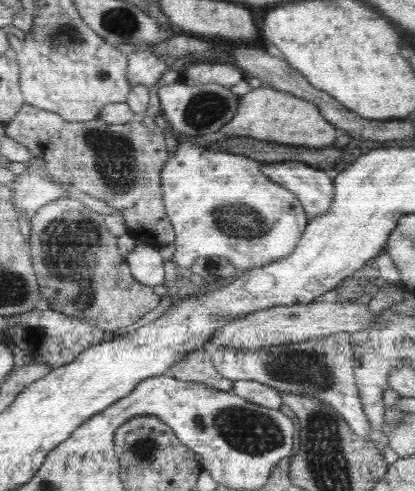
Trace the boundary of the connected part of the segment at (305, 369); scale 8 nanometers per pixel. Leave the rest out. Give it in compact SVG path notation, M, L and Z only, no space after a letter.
M337 333L316 338L314 342L274 345L265 349L242 350L218 346L218 354L210 360L218 373L230 380L253 380L286 394L311 396L329 404L360 437L370 439L370 423L363 411L355 381L355 358L349 333Z

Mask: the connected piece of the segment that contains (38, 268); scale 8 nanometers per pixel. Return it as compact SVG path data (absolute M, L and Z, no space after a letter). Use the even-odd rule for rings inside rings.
M70 196L53 200L34 214L27 246L39 281L42 299L47 300L49 308L66 316L98 325L104 332L112 334L119 328L138 322L146 312L158 306L162 297L158 296L152 287L146 287L130 274L125 255L117 250L116 238L104 226L104 216L93 212L78 199Z

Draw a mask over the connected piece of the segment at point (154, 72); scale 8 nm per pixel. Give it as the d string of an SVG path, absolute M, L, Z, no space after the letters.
M135 50L127 54L126 79L130 89L142 85L152 89L167 70L167 64L148 50Z

